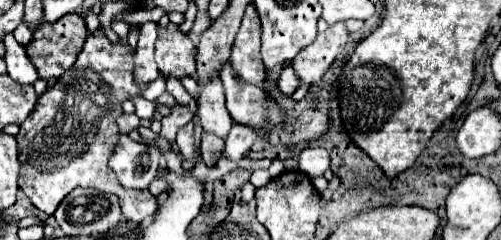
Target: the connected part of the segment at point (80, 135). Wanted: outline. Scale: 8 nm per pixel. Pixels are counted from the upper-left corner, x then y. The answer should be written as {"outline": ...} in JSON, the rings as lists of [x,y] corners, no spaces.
{"outline":[[[99,27],[87,37],[73,67],[37,99],[29,117],[19,125],[19,187],[37,209],[53,215],[63,197],[75,187],[93,187],[103,193],[115,193],[121,201],[125,219],[135,223],[149,219],[155,211],[155,197],[147,189],[125,189],[109,169],[109,157],[119,141],[117,117],[123,113],[121,103],[143,95],[151,85],[137,83],[133,67],[135,49],[121,39],[109,41],[103,27]]]}

